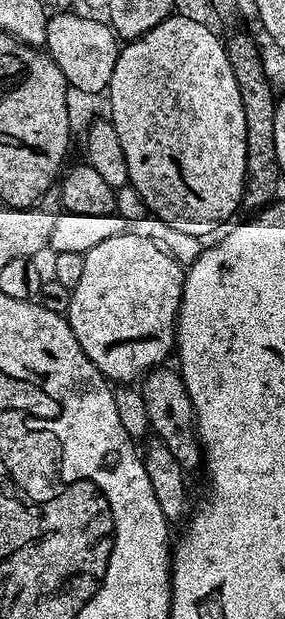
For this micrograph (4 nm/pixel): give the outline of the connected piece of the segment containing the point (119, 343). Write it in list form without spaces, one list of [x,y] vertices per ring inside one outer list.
[[[128,233],[121,237],[109,237],[101,245],[93,245],[83,254],[85,266],[77,285],[71,288],[71,300],[65,316],[67,324],[77,337],[77,345],[93,361],[93,365],[103,374],[104,379],[115,385],[127,385],[132,381],[142,380],[153,367],[168,362],[176,350],[175,329],[179,322],[179,306],[183,296],[183,276],[185,269],[173,257],[158,250],[149,241]]]

